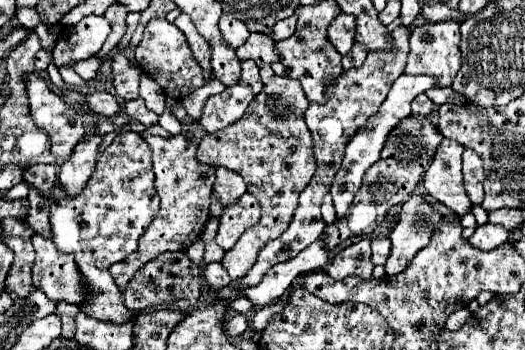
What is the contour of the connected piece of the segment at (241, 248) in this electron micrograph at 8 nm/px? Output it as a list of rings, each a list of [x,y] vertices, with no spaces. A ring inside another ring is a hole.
[[[271,65],[261,67],[261,81],[263,91],[253,99],[249,111],[237,123],[215,133],[207,133],[197,149],[199,163],[225,167],[239,173],[247,183],[247,191],[259,201],[263,211],[261,221],[245,231],[237,245],[229,249],[221,261],[231,281],[245,277],[267,241],[277,239],[289,227],[299,193],[305,189],[305,185],[309,185],[315,173],[311,131],[307,129],[303,119],[309,101],[303,93],[301,83],[289,77],[275,75]]]

